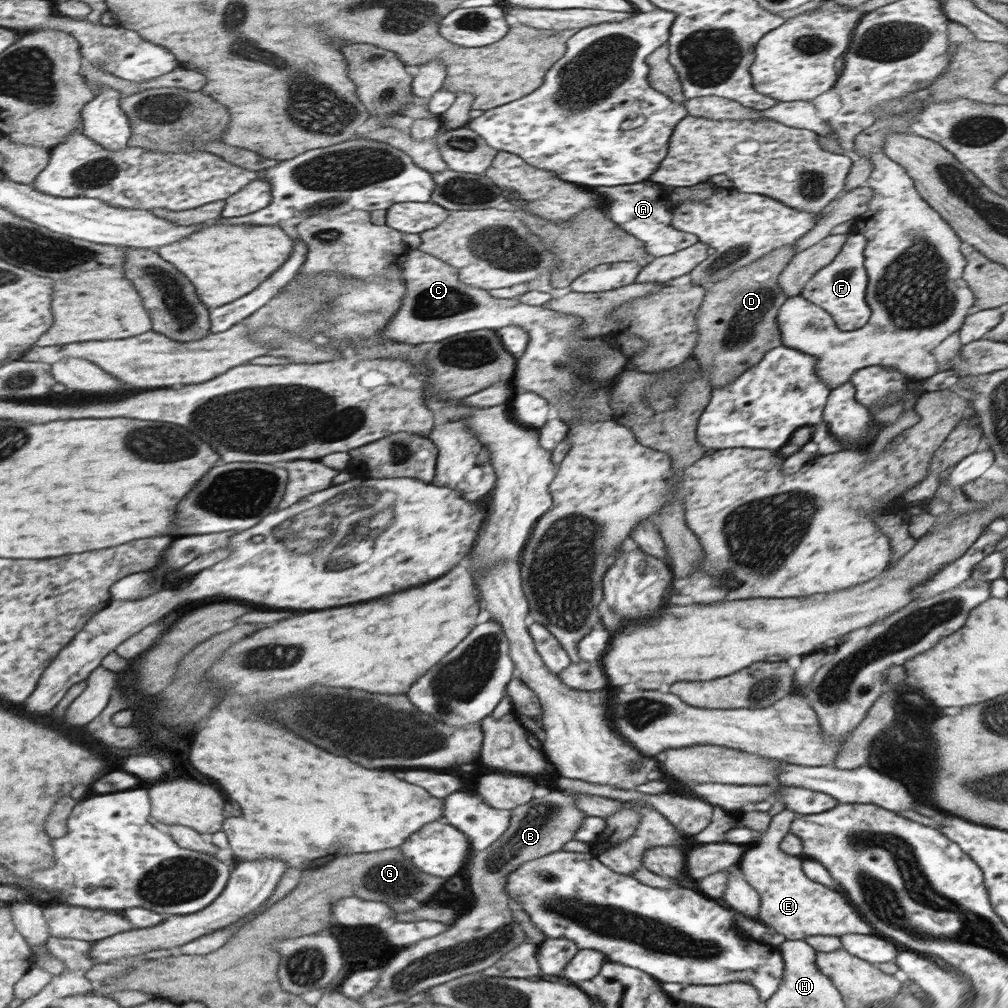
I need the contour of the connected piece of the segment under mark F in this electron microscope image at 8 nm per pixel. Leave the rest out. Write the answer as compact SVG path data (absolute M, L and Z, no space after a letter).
M853 231L848 234L836 258L818 270L804 286L800 296L830 313L831 320L836 329L843 332L859 330L868 323L871 316L871 308L866 302L865 296L868 288L868 275L865 267L864 249L867 246L866 237L862 232Z

